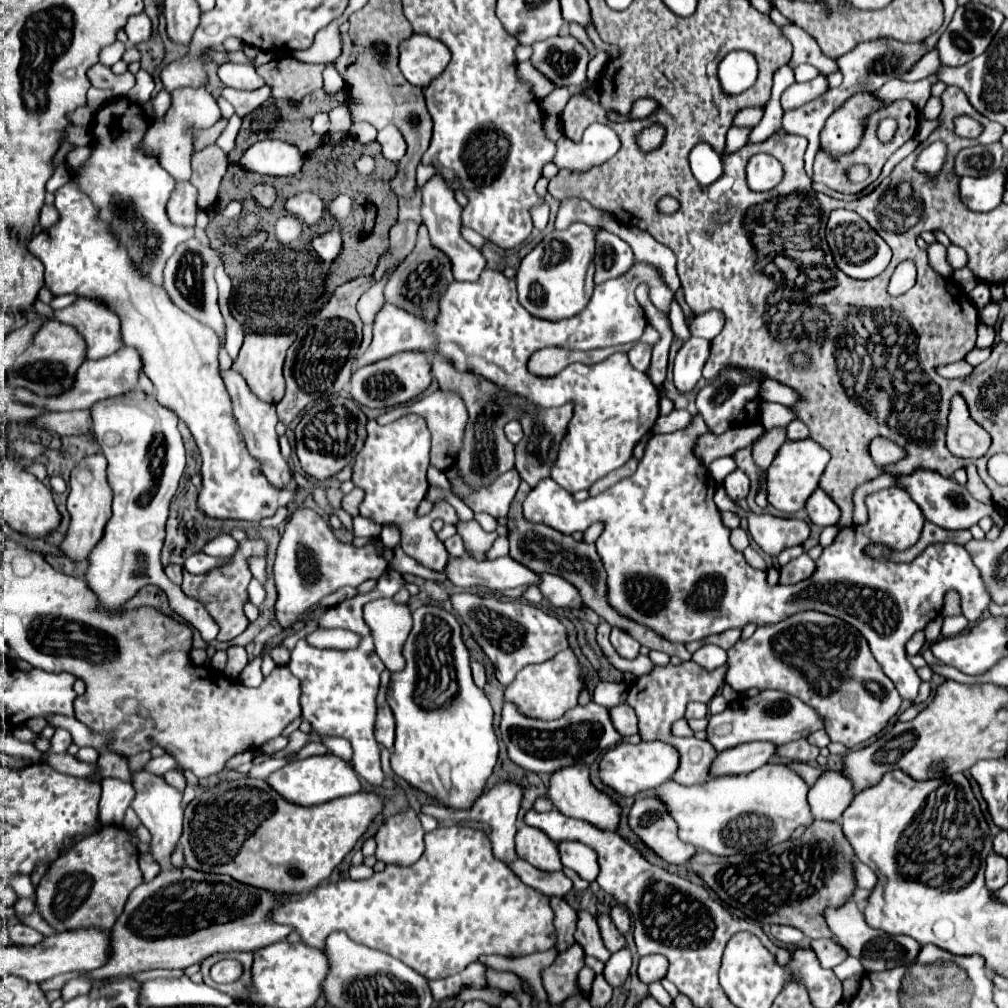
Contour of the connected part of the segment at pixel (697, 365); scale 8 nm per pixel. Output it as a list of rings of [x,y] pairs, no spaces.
[[[688,338],[674,360],[674,384],[684,394],[702,378],[702,368],[710,354],[710,342],[704,338]]]

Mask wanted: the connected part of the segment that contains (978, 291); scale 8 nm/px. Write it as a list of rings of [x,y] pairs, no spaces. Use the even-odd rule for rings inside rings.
[[[978,282],[978,286],[972,290],[970,298],[972,298],[972,304],[974,304],[978,310],[982,310],[982,308],[992,300],[992,298],[990,298],[990,284]]]

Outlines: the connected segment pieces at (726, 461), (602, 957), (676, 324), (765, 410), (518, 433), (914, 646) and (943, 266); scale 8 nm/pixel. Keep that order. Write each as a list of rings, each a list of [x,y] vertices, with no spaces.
[[[726,456],[726,458],[716,458],[712,464],[710,464],[710,474],[714,476],[714,480],[718,484],[722,484],[722,480],[732,474],[736,470],[736,462],[732,456]]]
[[[578,912],[578,928],[576,928],[576,934],[574,934],[576,942],[584,948],[584,952],[588,956],[594,956],[598,958],[600,962],[608,962],[610,958],[610,952],[608,948],[604,946],[602,942],[602,936],[600,936],[600,928],[598,928],[598,922],[592,914],[588,912]]]
[[[674,296],[674,300],[672,300],[670,316],[668,316],[668,318],[670,318],[670,324],[672,324],[672,330],[674,330],[674,332],[688,332],[688,324],[684,322],[684,312],[682,312],[676,296]]]
[[[778,403],[766,404],[762,406],[762,426],[766,430],[772,430],[772,428],[786,428],[792,420],[796,418],[794,410],[788,408],[788,406],[780,406]]]
[[[516,420],[508,422],[508,424],[504,426],[504,432],[506,432],[506,438],[508,438],[512,444],[518,444],[520,438],[522,438],[522,426],[520,426],[520,422],[516,422]]]
[[[919,630],[918,632],[915,632],[905,645],[907,654],[914,656],[920,653],[925,641],[926,639],[923,630]]]
[[[940,242],[928,244],[928,258],[930,258],[930,266],[940,272],[944,278],[950,278],[953,269],[947,260],[947,248],[944,248]]]

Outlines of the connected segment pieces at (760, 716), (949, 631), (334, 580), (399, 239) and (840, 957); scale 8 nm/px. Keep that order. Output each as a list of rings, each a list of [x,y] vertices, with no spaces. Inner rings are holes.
[[[762,690],[758,698],[756,696],[736,698],[734,702],[728,704],[724,712],[710,716],[710,722],[706,728],[706,740],[716,748],[716,752],[722,752],[726,748],[734,748],[746,742],[770,742],[780,746],[792,740],[806,738],[818,728],[824,728],[820,716],[810,706],[806,706],[800,698],[786,692]]]
[[[960,614],[960,616],[946,616],[944,618],[944,626],[942,626],[942,636],[956,636],[960,632],[964,632],[968,626],[968,620]]]
[[[296,506],[290,520],[286,522],[276,562],[274,562],[274,580],[278,588],[276,618],[280,626],[290,626],[298,614],[306,608],[332,594],[342,586],[360,586],[364,580],[380,578],[386,570],[386,560],[378,556],[374,546],[354,548],[336,540],[334,532],[326,520],[308,506]]]
[[[408,220],[408,222],[398,222],[390,228],[390,244],[388,244],[388,250],[380,256],[378,260],[378,280],[382,278],[382,274],[396,262],[396,260],[404,260],[414,244],[416,244],[416,232],[418,232],[418,224],[414,220]]]
[[[828,938],[812,940],[810,946],[816,952],[816,956],[824,968],[834,968],[848,958],[848,952],[840,944],[836,944],[834,940],[828,940]]]

